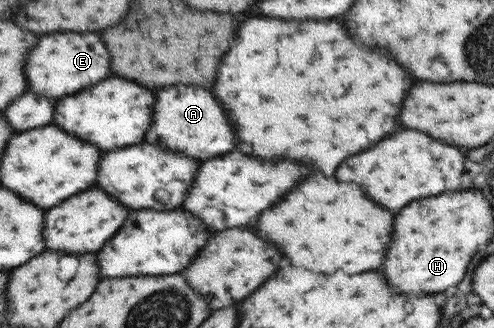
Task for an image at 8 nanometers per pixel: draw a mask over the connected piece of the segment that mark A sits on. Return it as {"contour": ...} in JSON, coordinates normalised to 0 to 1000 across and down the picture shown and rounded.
{"contour":[[[358,253],[344,265],[314,274],[314,329],[310,329],[310,390],[298,402],[294,427],[302,439],[326,439],[326,451],[346,451],[374,463],[391,482],[431,482],[468,463],[484,427],[476,409],[476,378],[464,366],[464,348],[451,335],[451,317],[439,293],[411,265]]]}

